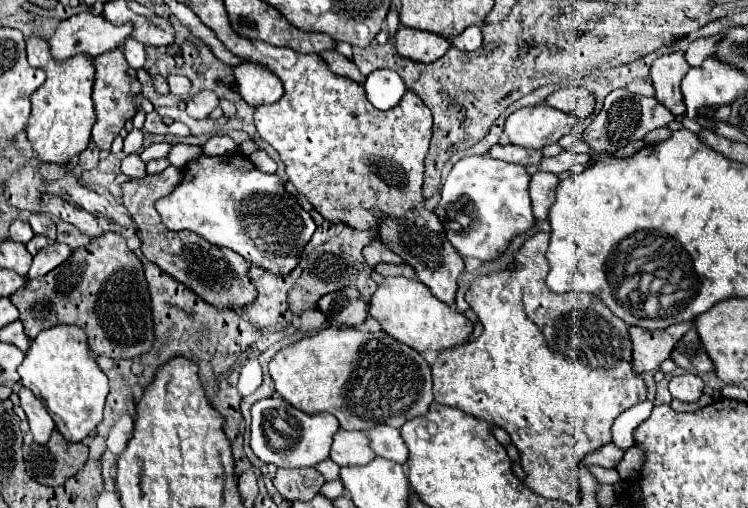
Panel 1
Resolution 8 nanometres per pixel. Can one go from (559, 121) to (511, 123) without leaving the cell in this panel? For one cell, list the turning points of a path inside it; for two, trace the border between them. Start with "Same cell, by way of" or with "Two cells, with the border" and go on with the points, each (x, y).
Same cell, by way of (535, 120)

